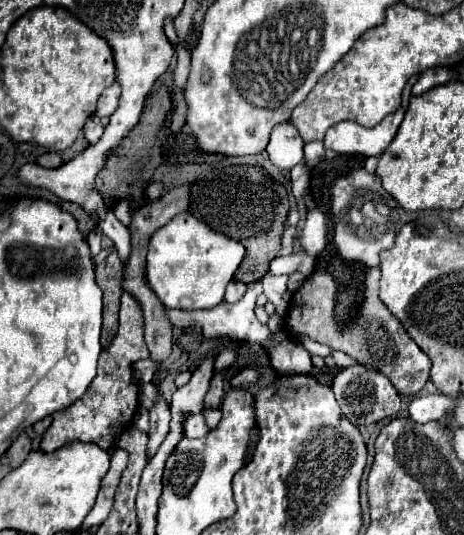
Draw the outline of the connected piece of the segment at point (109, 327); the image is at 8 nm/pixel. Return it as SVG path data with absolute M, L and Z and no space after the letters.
M111 252L105 262L101 262L95 270L97 286L103 292L103 330L101 330L101 346L107 348L115 334L119 324L119 298L123 294L121 282L123 282L123 264L117 256L117 252Z

